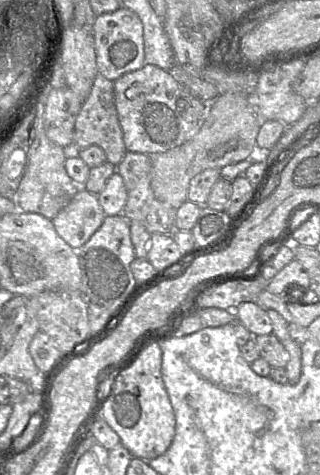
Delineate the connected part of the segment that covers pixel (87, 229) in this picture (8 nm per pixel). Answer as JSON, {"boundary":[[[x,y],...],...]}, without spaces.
{"boundary":[[[85,189],[52,219],[57,234],[73,249],[83,245],[99,230],[106,218],[98,197]]]}

